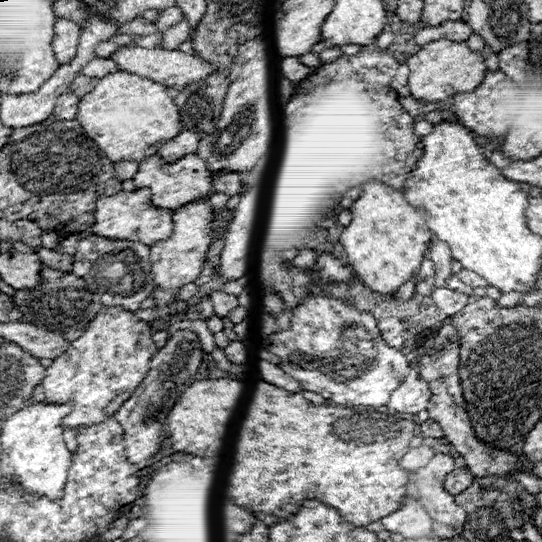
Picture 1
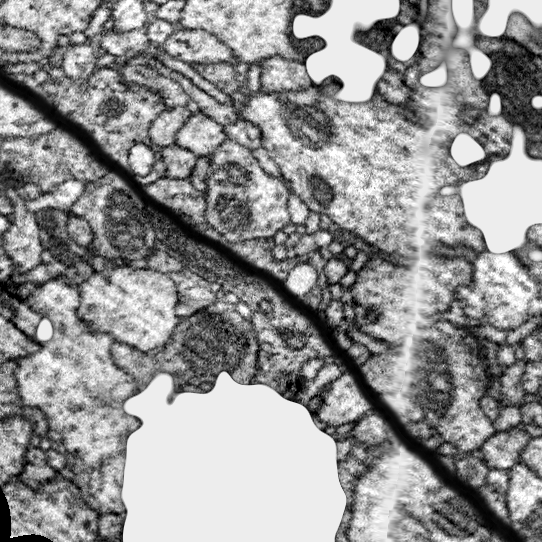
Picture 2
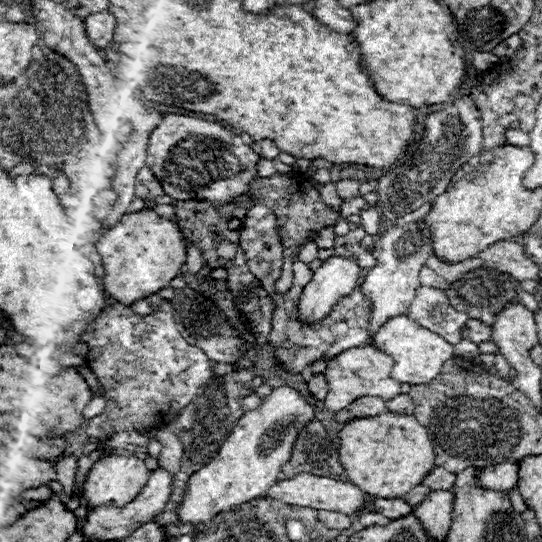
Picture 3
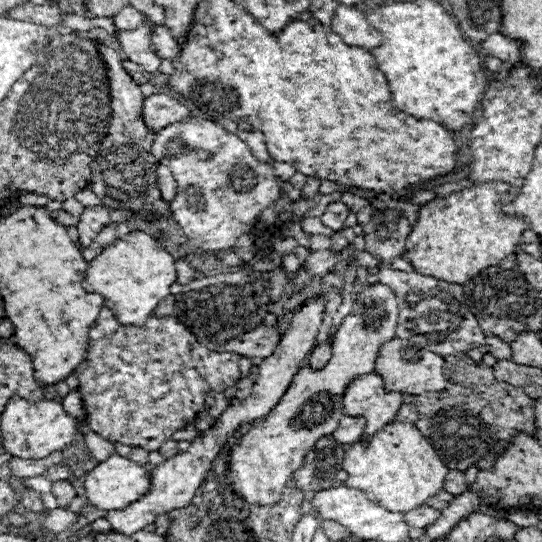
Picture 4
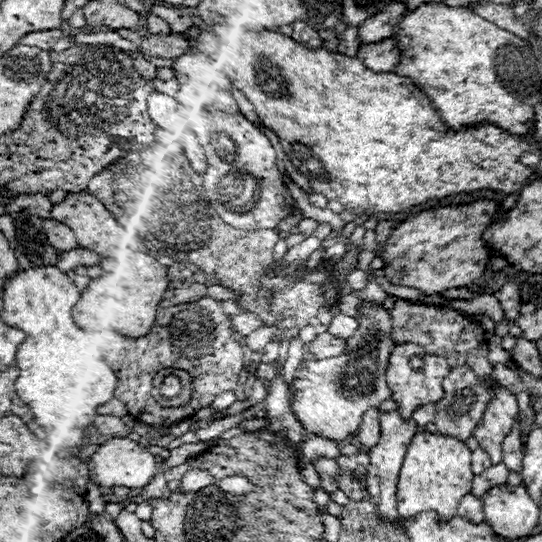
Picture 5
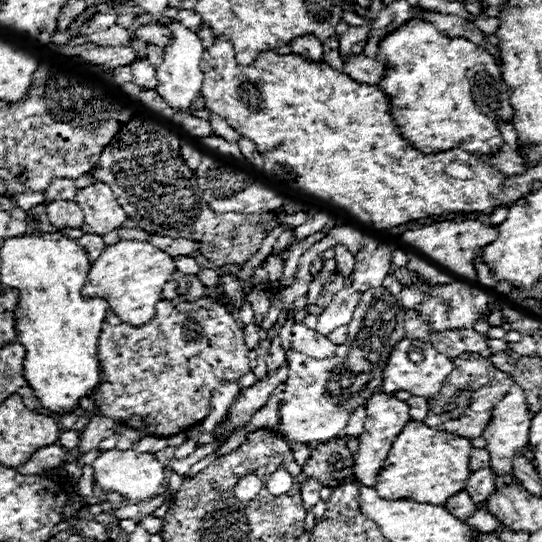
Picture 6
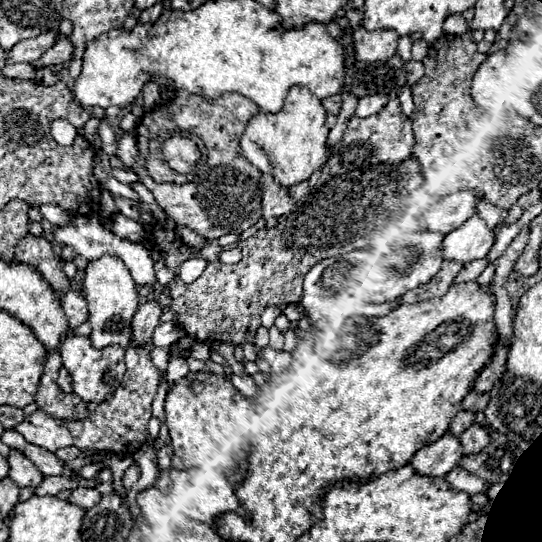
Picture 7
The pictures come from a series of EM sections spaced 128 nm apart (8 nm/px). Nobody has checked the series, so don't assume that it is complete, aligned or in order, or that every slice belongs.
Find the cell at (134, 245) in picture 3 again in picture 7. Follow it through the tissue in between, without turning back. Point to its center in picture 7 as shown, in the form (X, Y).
(291, 147)

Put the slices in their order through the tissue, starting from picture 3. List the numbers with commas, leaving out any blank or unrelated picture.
3, 1, 4, 6, 5, 7, 2

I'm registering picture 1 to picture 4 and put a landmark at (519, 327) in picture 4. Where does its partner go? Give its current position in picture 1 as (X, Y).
(25, 283)

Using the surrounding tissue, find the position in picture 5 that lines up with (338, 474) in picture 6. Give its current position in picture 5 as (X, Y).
(356, 485)

